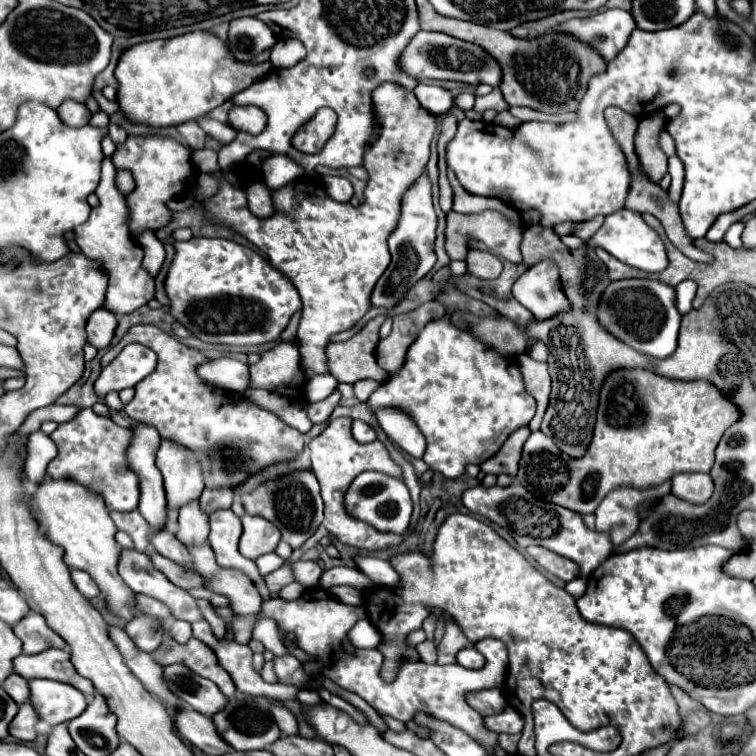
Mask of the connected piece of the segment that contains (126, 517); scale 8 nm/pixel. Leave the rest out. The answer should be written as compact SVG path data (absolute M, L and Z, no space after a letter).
M133 510L133 512L111 512L111 518L115 520L119 530L127 532L133 538L135 550L145 552L149 548L149 524L139 514L139 510Z

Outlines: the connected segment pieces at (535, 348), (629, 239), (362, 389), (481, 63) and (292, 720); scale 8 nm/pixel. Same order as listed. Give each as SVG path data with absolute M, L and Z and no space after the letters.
M535 340L535 344L529 348L527 354L529 354L533 360L539 360L539 362L547 362L547 356L549 356L547 346L545 346L541 340Z
M627 208L605 218L605 224L593 236L593 248L603 248L609 254L613 254L617 260L621 260L633 268L645 270L645 272L661 272L669 264L667 250L665 250L665 244L659 238L659 234L641 220L639 212L633 212Z
M372 379L361 380L353 385L354 394L361 402L365 402L369 398L369 394L372 394L371 392L377 388L379 388L379 383Z
M419 30L405 46L397 62L399 62L399 70L415 78L417 82L419 80L457 80L465 84L491 84L491 86L499 86L501 82L499 64L483 48L471 42L463 42L459 38L447 36L443 32Z
M269 706L269 710L271 710L271 714L273 714L275 722L279 724L279 728L281 728L281 732L283 732L283 736L295 736L295 734L299 734L297 718L295 718L289 710L279 708L279 706Z

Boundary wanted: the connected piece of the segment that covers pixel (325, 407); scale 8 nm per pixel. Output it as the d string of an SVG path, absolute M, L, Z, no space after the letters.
M333 392L329 398L325 398L323 402L308 402L308 417L313 424L326 423L327 418L331 416L333 408L337 406L339 400L339 392Z

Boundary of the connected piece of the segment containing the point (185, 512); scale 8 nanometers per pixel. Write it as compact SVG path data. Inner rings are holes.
M191 500L179 512L179 530L177 538L191 546L191 542L207 542L209 536L209 514L205 514L199 506L199 500Z

